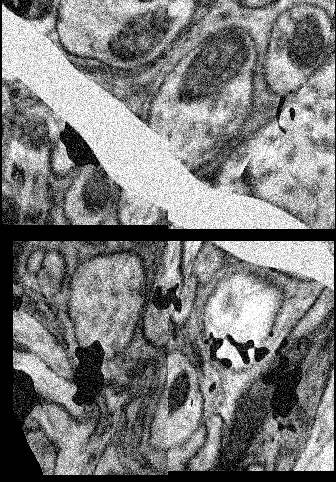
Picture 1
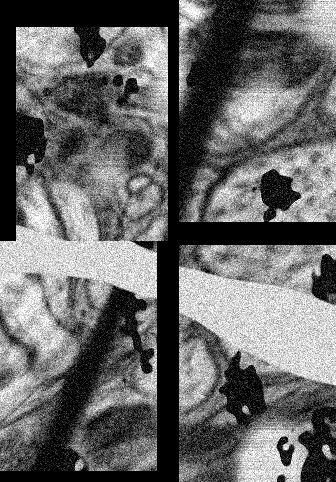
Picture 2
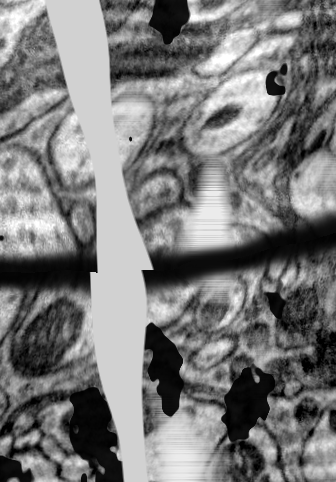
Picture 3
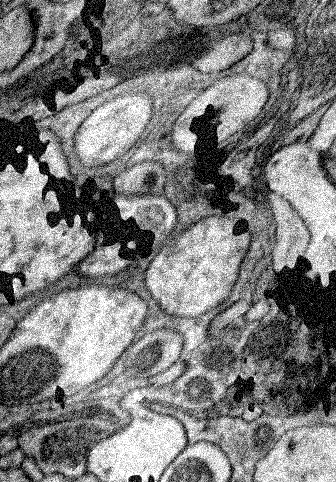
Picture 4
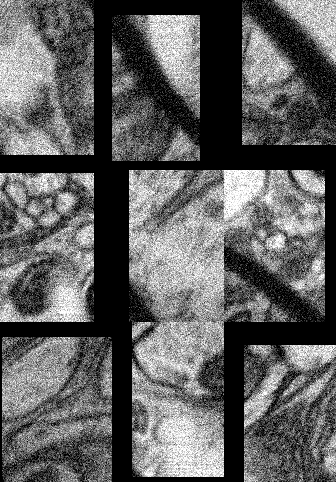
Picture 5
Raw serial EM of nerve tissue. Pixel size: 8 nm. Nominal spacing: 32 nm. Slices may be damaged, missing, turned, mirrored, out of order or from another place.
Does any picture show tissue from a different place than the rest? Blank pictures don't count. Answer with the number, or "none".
none

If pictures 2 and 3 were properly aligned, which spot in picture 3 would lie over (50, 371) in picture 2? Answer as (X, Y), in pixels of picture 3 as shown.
(320, 162)

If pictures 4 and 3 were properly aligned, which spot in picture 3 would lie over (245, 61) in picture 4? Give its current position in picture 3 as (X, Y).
(245, 57)

